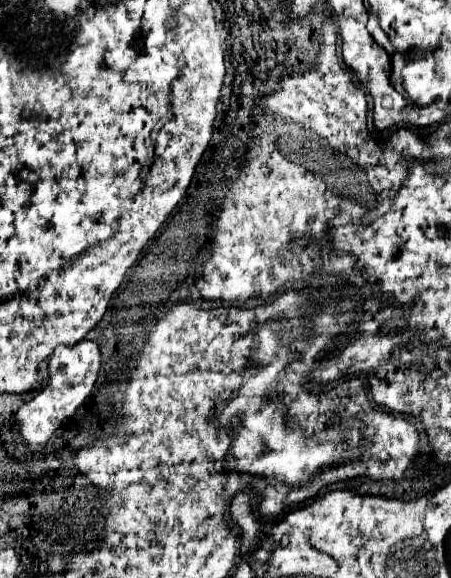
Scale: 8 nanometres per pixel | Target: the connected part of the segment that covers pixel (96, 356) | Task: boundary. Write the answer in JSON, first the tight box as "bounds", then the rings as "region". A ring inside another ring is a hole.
{"bounds":[17,341,101,451],"region":[[[81,341],[73,347],[59,345],[53,351],[49,359],[49,381],[45,389],[39,391],[31,401],[21,405],[17,413],[21,425],[21,437],[31,451],[39,451],[49,441],[53,431],[63,423],[63,419],[71,417],[77,411],[77,407],[89,397],[97,381],[99,367],[101,367],[101,353],[95,341]]]}

